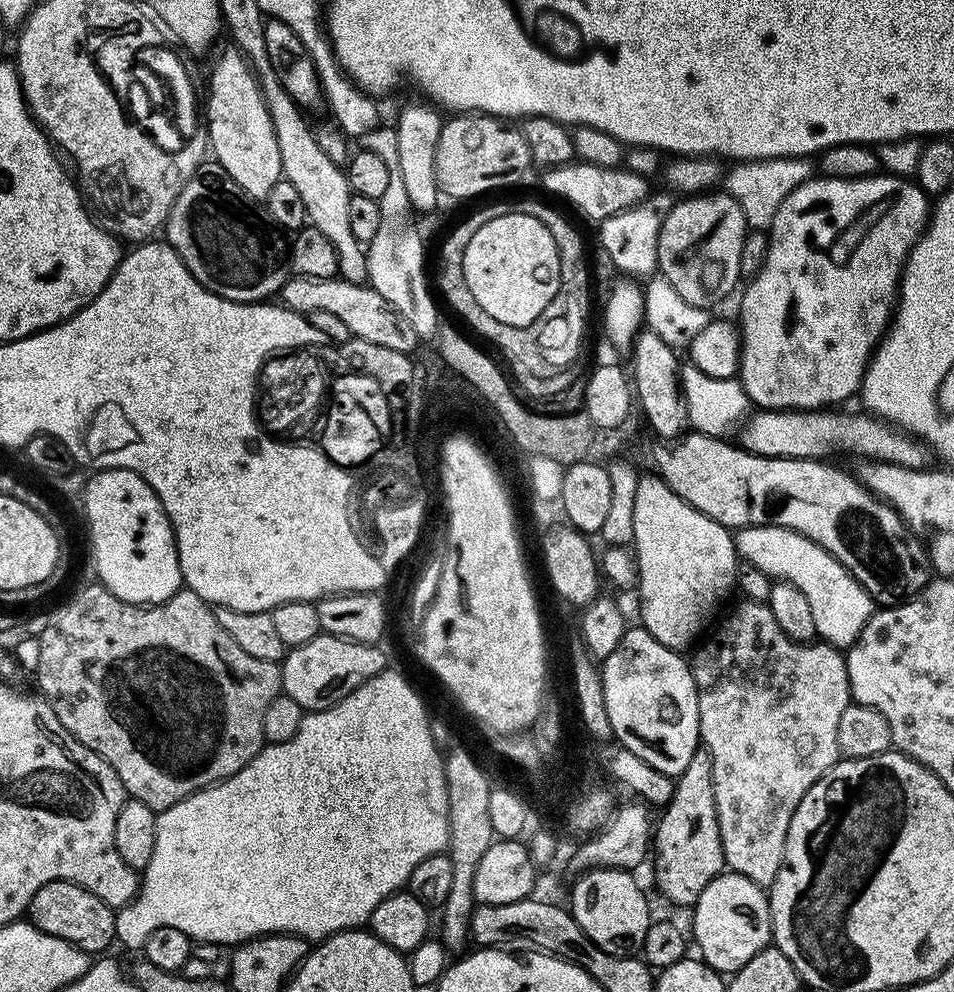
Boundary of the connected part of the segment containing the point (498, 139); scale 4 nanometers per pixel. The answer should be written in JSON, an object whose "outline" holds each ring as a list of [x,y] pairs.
{"outline":[[[482,112],[452,114],[441,123],[436,147],[436,187],[441,193],[453,196],[456,200],[468,200],[471,196],[480,196],[483,192],[492,192],[495,188],[504,188],[507,184],[516,184],[524,176],[527,168],[533,167],[530,146],[522,138],[515,123],[499,116],[490,116]]]}

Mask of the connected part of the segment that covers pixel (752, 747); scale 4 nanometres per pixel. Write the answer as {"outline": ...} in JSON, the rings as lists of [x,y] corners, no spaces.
{"outline":[[[747,598],[741,601],[716,629],[707,633],[708,641],[706,636],[691,653],[690,667],[698,690],[700,743],[714,762],[714,802],[718,806],[724,863],[768,890],[784,861],[786,834],[794,810],[798,810],[810,786],[841,759],[838,722],[853,699],[841,649],[823,642],[792,640],[778,626],[767,603]]]}

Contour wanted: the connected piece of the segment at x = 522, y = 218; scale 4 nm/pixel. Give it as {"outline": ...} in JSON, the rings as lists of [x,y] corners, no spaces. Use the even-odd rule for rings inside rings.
{"outline":[[[508,213],[500,218],[490,218],[490,222],[486,222],[486,226],[466,242],[462,270],[466,286],[470,286],[470,294],[474,294],[478,306],[510,330],[530,326],[530,322],[550,306],[554,294],[558,294],[560,289],[558,246],[554,246],[554,237],[543,222],[528,213]]]}

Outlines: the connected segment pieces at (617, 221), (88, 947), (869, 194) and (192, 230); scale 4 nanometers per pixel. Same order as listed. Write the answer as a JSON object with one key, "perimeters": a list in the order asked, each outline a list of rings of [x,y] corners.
{"perimeters":[[[[655,191],[639,206],[619,212],[599,223],[600,242],[613,264],[624,272],[623,275],[646,280],[654,276],[659,269],[657,262],[658,235],[661,233],[662,222],[669,216],[670,210],[676,203],[673,193],[663,191],[658,193]]],[[[55,880],[28,903],[27,919],[38,930],[50,934],[54,938],[62,938],[62,942],[70,942],[86,953],[104,954],[108,947],[116,944],[116,912],[102,898],[94,898],[90,890],[82,890],[82,886],[71,884],[65,880]]],[[[877,174],[843,180],[821,175],[798,186],[778,206],[778,214],[774,214],[774,222],[768,232],[768,253],[766,262],[757,276],[751,277],[743,285],[744,297],[740,300],[740,371],[738,381],[744,388],[749,401],[760,410],[824,410],[829,406],[840,406],[843,400],[855,397],[860,391],[860,383],[864,380],[864,371],[872,360],[872,353],[877,344],[884,339],[888,325],[894,315],[894,309],[900,291],[900,277],[904,275],[904,264],[912,252],[913,246],[920,238],[920,233],[928,227],[930,215],[930,197],[920,189],[919,184],[903,176]]],[[[208,158],[201,162],[186,186],[182,186],[168,215],[167,232],[166,242],[176,251],[178,258],[182,258],[186,270],[194,274],[203,288],[208,288],[224,300],[264,302],[275,297],[281,286],[290,279],[288,244],[283,240],[285,237],[281,229],[268,219],[265,209],[251,200],[215,159]]]]}

